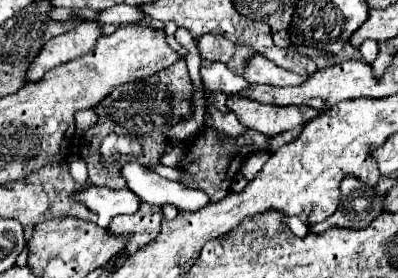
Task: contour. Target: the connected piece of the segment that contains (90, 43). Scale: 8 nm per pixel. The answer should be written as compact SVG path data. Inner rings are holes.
M86 20L86 22L80 22L74 30L52 38L42 48L38 58L32 62L32 66L28 70L28 80L38 82L52 68L88 54L94 48L96 40L102 36L100 28L102 28L100 22Z

